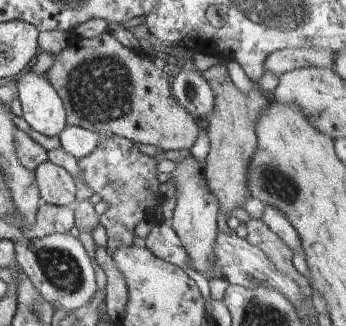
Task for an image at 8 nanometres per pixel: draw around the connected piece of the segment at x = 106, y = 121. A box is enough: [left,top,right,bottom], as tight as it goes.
[45,31,199,149]

